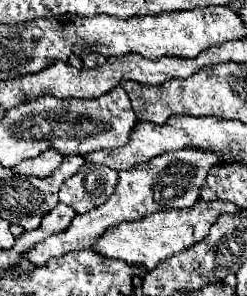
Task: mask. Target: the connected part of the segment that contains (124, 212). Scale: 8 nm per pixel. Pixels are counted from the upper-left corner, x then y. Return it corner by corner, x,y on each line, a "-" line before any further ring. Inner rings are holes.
172,151
172,155
158,155
140,167
132,167
128,171
120,171
118,185
110,199
100,207
94,207
88,213
76,215
68,227
68,231
60,231
60,235
50,235
48,239
40,241
28,255
22,255
30,263
44,265
52,257
66,255
76,249
88,249
94,241
112,225
122,221
138,221
150,213
164,211
164,209
184,209
192,207
200,199
202,183
208,177
208,171
220,163
216,155
208,155
208,151

